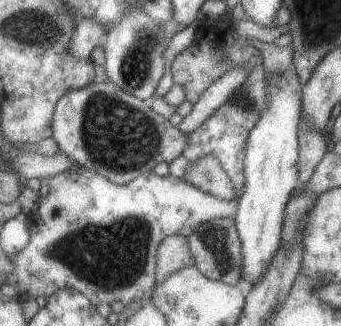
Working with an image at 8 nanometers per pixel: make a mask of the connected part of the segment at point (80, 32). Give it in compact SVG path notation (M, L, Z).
M82 16L78 19L77 32L71 40L69 52L73 54L73 58L79 60L90 58L95 47L105 42L107 34L107 28L101 22Z

